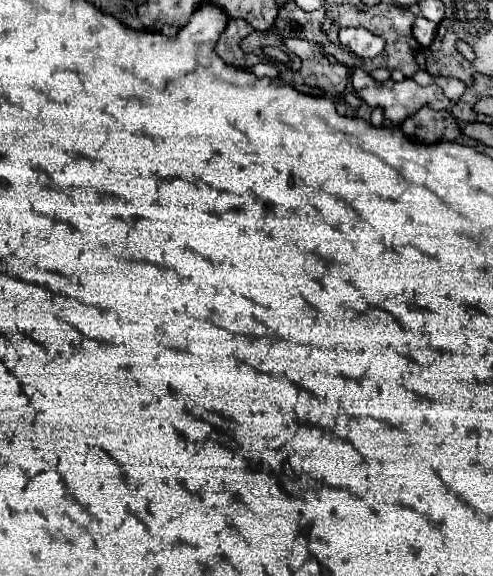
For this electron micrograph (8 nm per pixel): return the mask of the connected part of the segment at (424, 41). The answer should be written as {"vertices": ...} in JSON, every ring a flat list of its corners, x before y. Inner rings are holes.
{"vertices":[[419,16,419,18,415,20,415,24,413,24,413,36,415,36,415,40,417,40,421,46,425,46,425,48,433,42,435,30,437,30,437,24,431,22,431,20,427,20,427,18,423,18,423,16]]}

